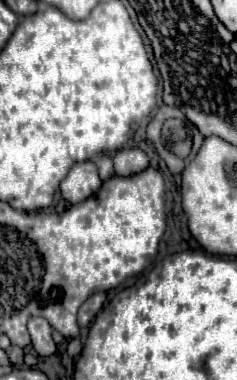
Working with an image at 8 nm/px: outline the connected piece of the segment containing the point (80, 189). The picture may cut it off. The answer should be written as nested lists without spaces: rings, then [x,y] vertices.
[[[84,162],[84,164],[72,166],[68,176],[60,184],[60,192],[68,202],[78,204],[78,202],[84,202],[88,196],[92,196],[100,188],[100,184],[102,180],[98,176],[96,164]]]

